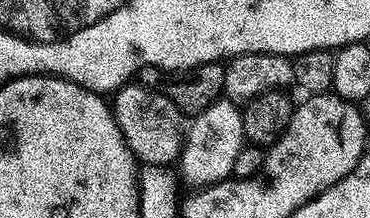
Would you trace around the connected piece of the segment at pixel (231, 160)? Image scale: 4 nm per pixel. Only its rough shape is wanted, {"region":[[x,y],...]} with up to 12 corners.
{"region":[[225,97],[184,131],[182,175],[194,185],[234,174],[247,146],[242,107]]}

